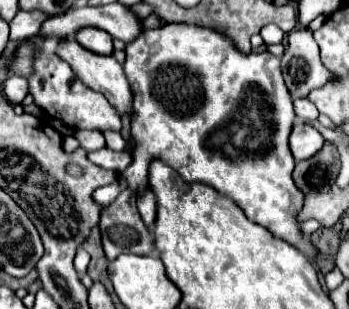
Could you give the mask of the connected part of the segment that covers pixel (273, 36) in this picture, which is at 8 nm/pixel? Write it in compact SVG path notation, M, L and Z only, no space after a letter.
M267 25L263 31L261 31L261 37L263 37L263 41L267 43L267 45L271 45L271 43L281 43L283 41L283 31L277 27L277 25Z

